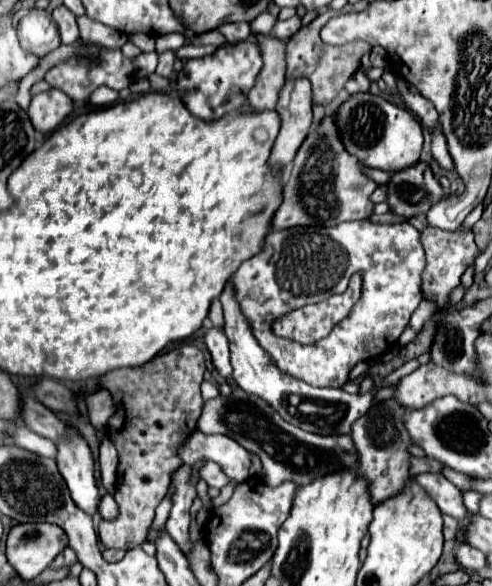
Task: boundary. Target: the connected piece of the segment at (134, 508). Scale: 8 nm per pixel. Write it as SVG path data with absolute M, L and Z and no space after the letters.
M183 344L175 350L155 356L137 368L121 368L105 374L101 386L107 388L117 404L115 416L109 420L107 434L119 450L117 492L119 516L113 522L99 524L99 540L105 548L133 550L147 542L155 508L163 500L171 474L183 464L179 446L197 430L203 408L201 382L205 374L205 356L197 346Z

